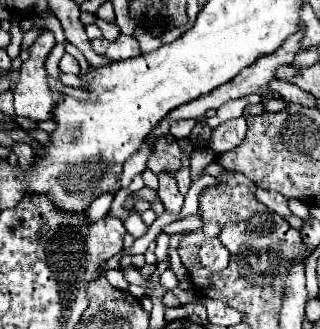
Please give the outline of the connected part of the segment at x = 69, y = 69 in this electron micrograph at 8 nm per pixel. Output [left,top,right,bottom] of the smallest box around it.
[60,53,80,75]

